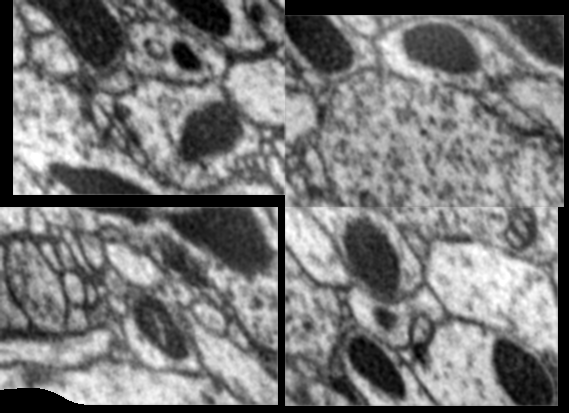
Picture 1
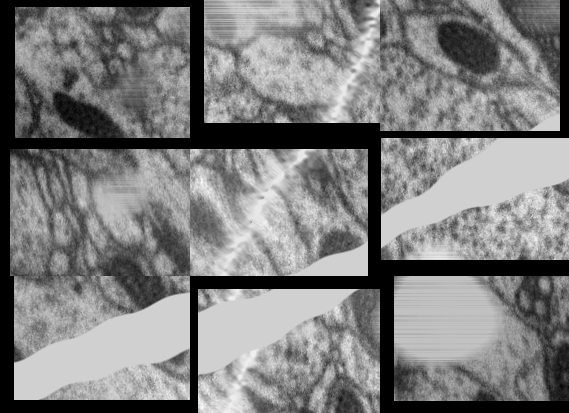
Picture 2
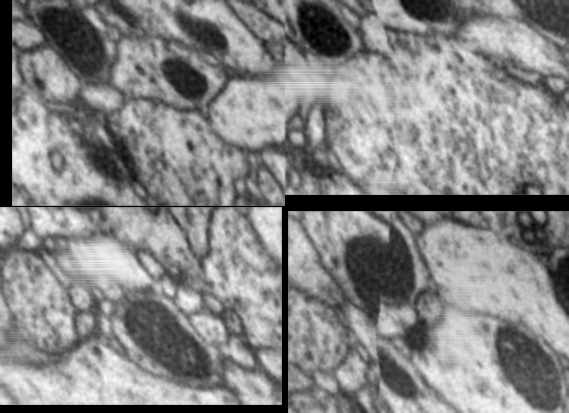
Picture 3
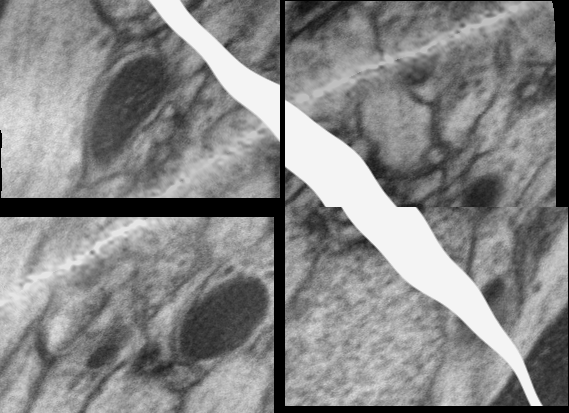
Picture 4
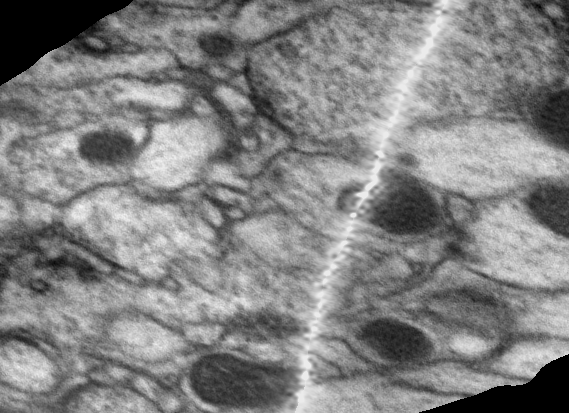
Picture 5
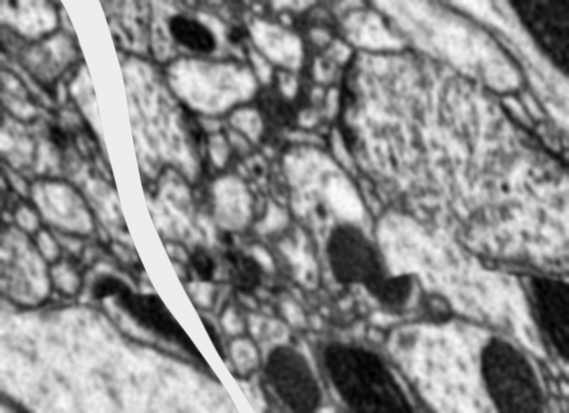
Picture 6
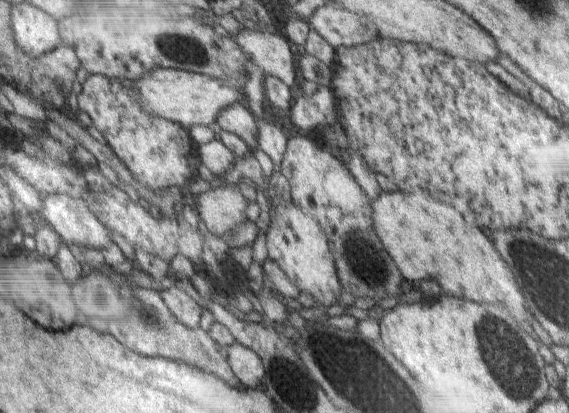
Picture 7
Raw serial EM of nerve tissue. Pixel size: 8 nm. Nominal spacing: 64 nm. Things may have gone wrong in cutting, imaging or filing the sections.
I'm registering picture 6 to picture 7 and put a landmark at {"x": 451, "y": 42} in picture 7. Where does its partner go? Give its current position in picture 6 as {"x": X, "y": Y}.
{"x": 469, "y": 60}

